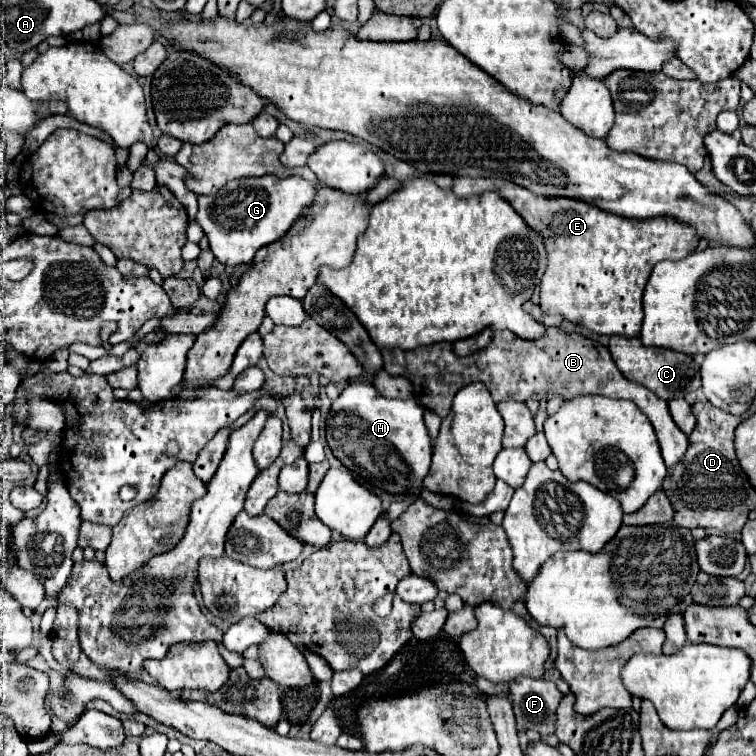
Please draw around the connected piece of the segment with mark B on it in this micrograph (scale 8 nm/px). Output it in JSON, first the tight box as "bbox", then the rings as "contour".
{"bbox":[406,328,688,468],"contour":[[[548,328],[542,342],[528,342],[504,330],[504,332],[494,332],[490,346],[468,356],[458,356],[452,344],[440,342],[440,344],[418,346],[414,350],[408,350],[406,362],[408,362],[406,376],[414,384],[416,400],[424,408],[434,410],[440,418],[444,418],[450,412],[456,392],[466,382],[484,382],[496,402],[502,400],[526,402],[528,398],[548,400],[546,396],[550,394],[560,394],[564,400],[570,400],[580,394],[602,394],[610,398],[632,400],[642,412],[646,412],[646,416],[650,418],[656,430],[666,468],[674,468],[674,464],[682,460],[688,448],[688,436],[674,424],[668,410],[668,402],[658,398],[648,388],[626,380],[622,372],[616,368],[614,360],[610,358],[608,348],[578,332],[566,334],[558,328]]]}

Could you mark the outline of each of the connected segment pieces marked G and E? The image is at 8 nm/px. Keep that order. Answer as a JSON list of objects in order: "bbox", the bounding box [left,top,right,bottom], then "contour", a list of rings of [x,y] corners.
[{"bbox":[198,176,316,266],"contour":[[[276,176],[240,178],[228,182],[212,196],[198,196],[198,214],[210,250],[224,266],[250,266],[254,254],[274,240],[280,240],[290,226],[312,206],[316,196],[316,184],[300,176],[288,176],[284,180]]]},{"bbox":[452,178,698,338],"contour":[[[454,178],[452,192],[456,196],[474,196],[486,192],[498,192],[510,206],[524,218],[524,222],[544,236],[544,248],[548,254],[548,266],[540,282],[540,308],[544,314],[560,314],[568,322],[588,328],[596,334],[606,336],[626,336],[634,338],[640,334],[642,326],[642,292],[648,276],[656,262],[660,260],[680,260],[692,254],[698,246],[694,228],[680,224],[674,218],[654,218],[654,220],[626,220],[608,212],[600,212],[596,206],[578,202],[572,198],[552,198],[536,196],[530,190],[490,178]]]}]

